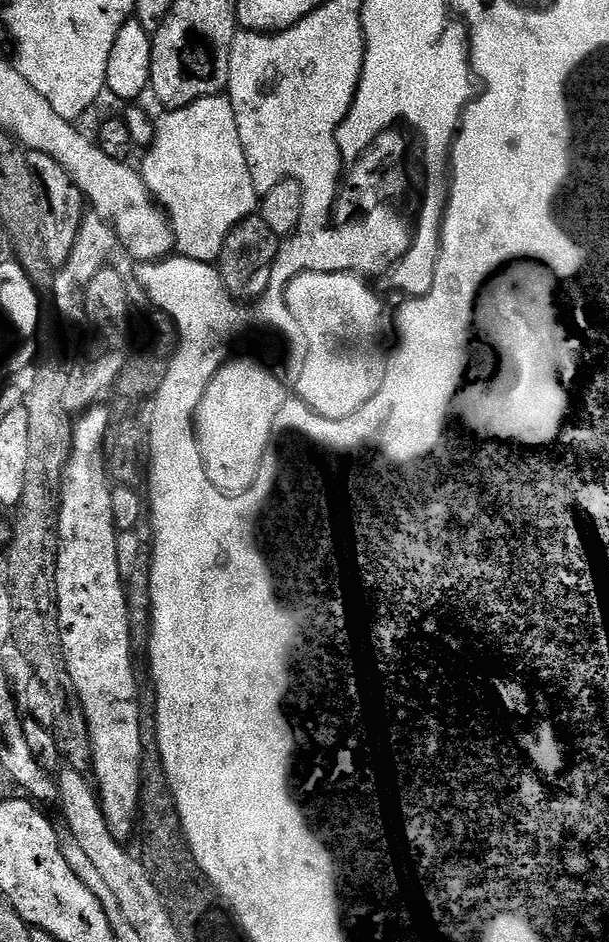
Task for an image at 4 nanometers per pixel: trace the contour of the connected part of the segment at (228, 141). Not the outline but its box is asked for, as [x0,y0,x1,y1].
[138,95,258,261]

